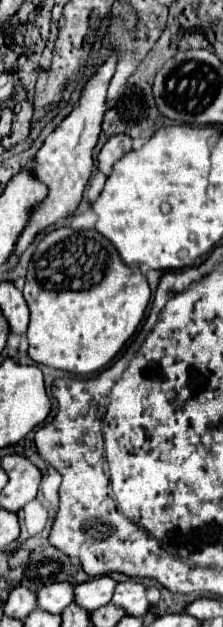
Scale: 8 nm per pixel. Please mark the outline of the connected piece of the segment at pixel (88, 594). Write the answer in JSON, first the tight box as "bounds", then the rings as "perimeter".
{"bounds":[75,575,117,611],"perimeter":[[[109,575],[89,579],[75,587],[75,601],[87,611],[97,611],[99,607],[111,603],[111,595],[115,593],[117,581]]]}

